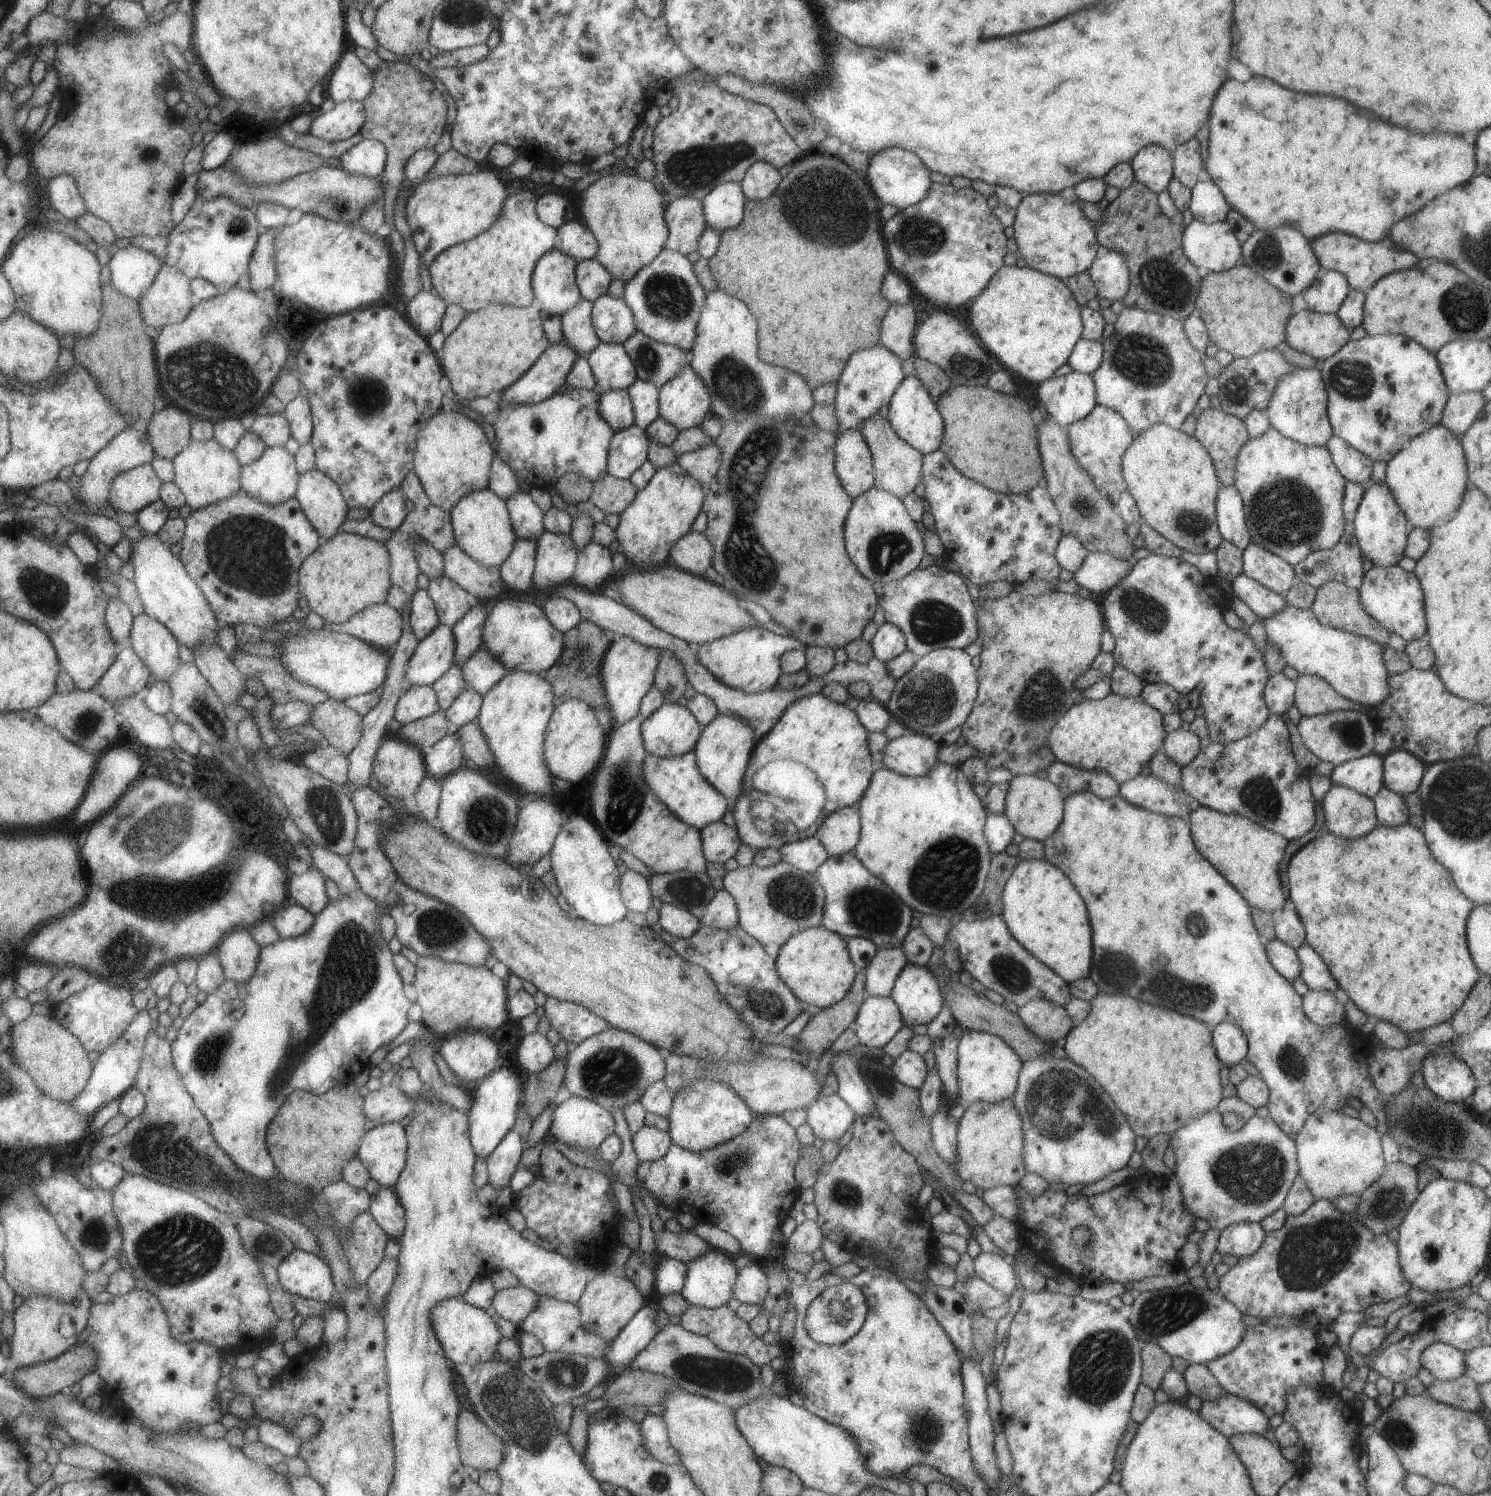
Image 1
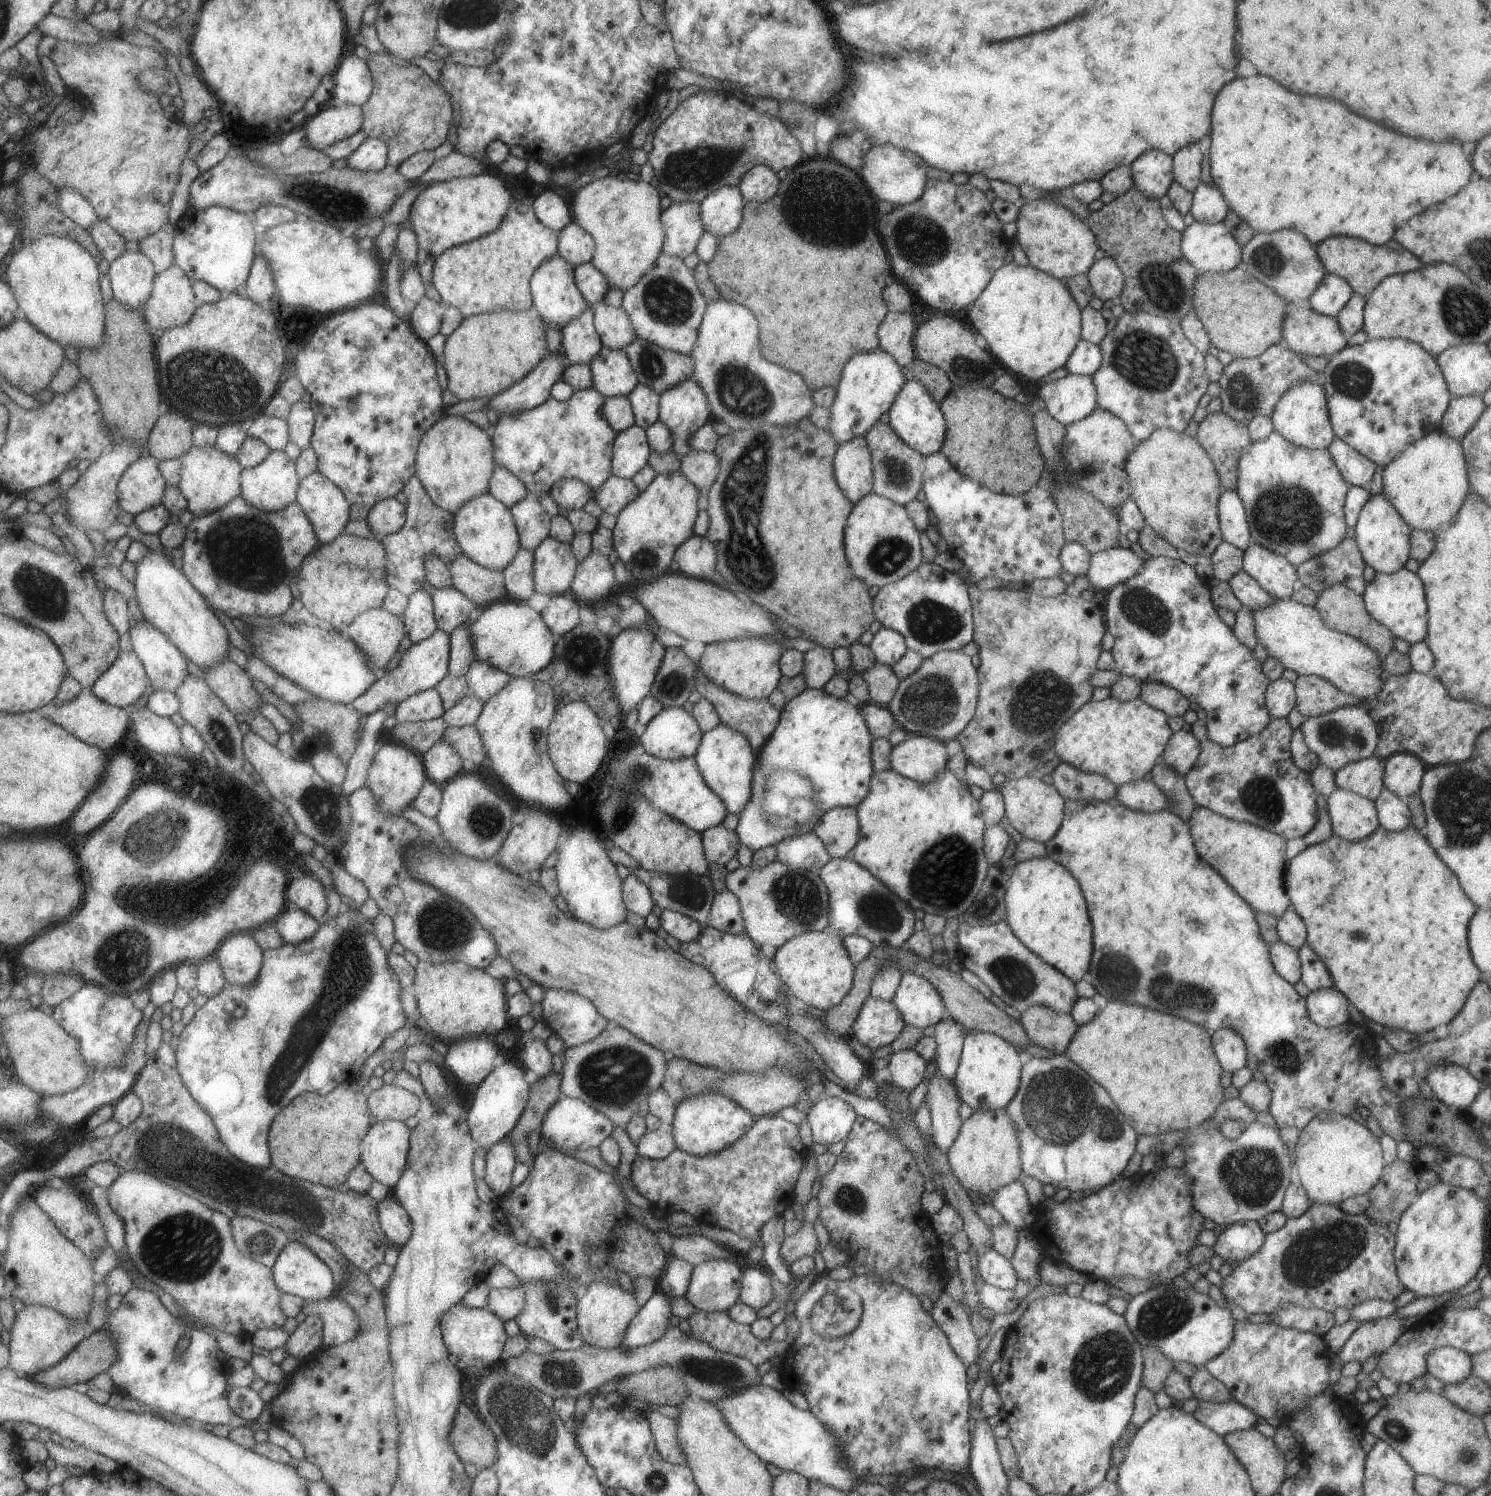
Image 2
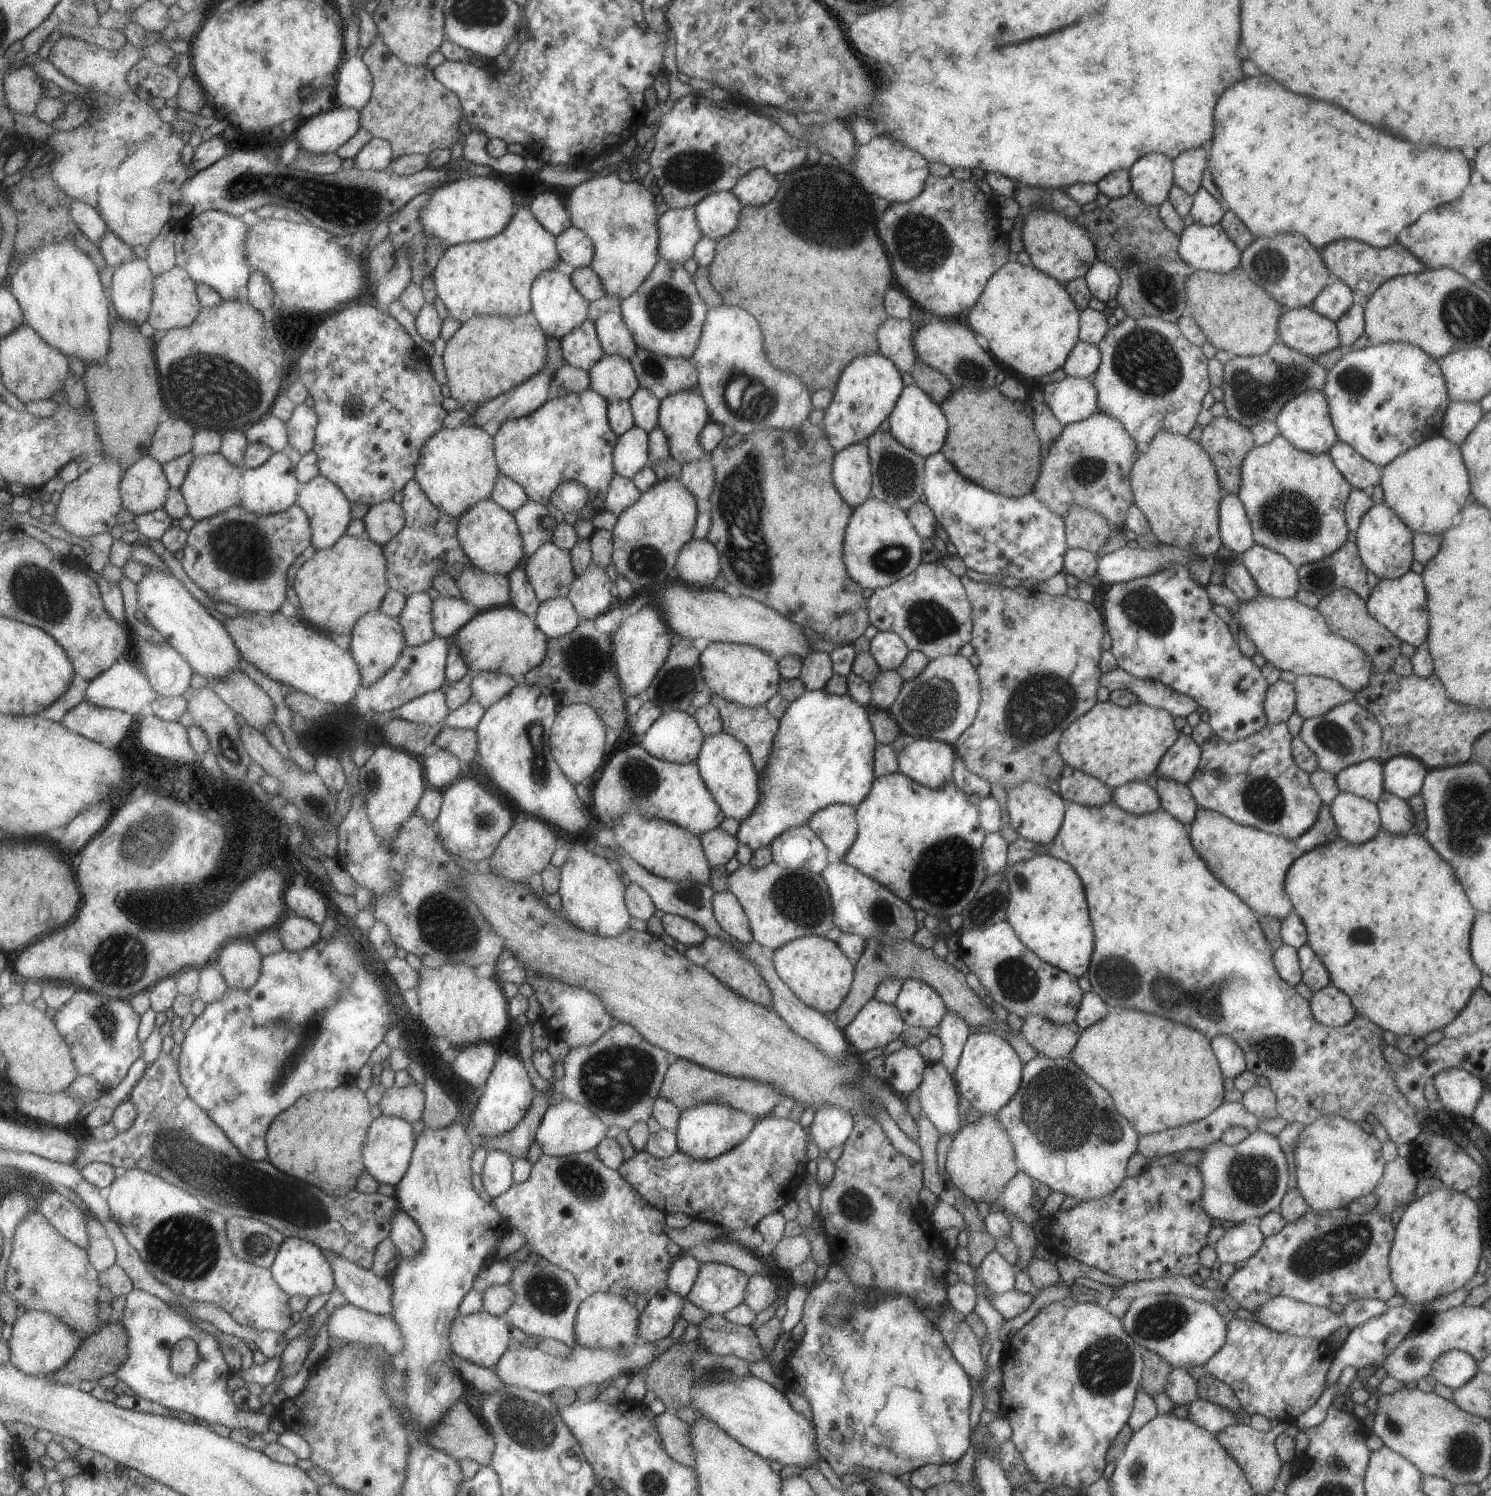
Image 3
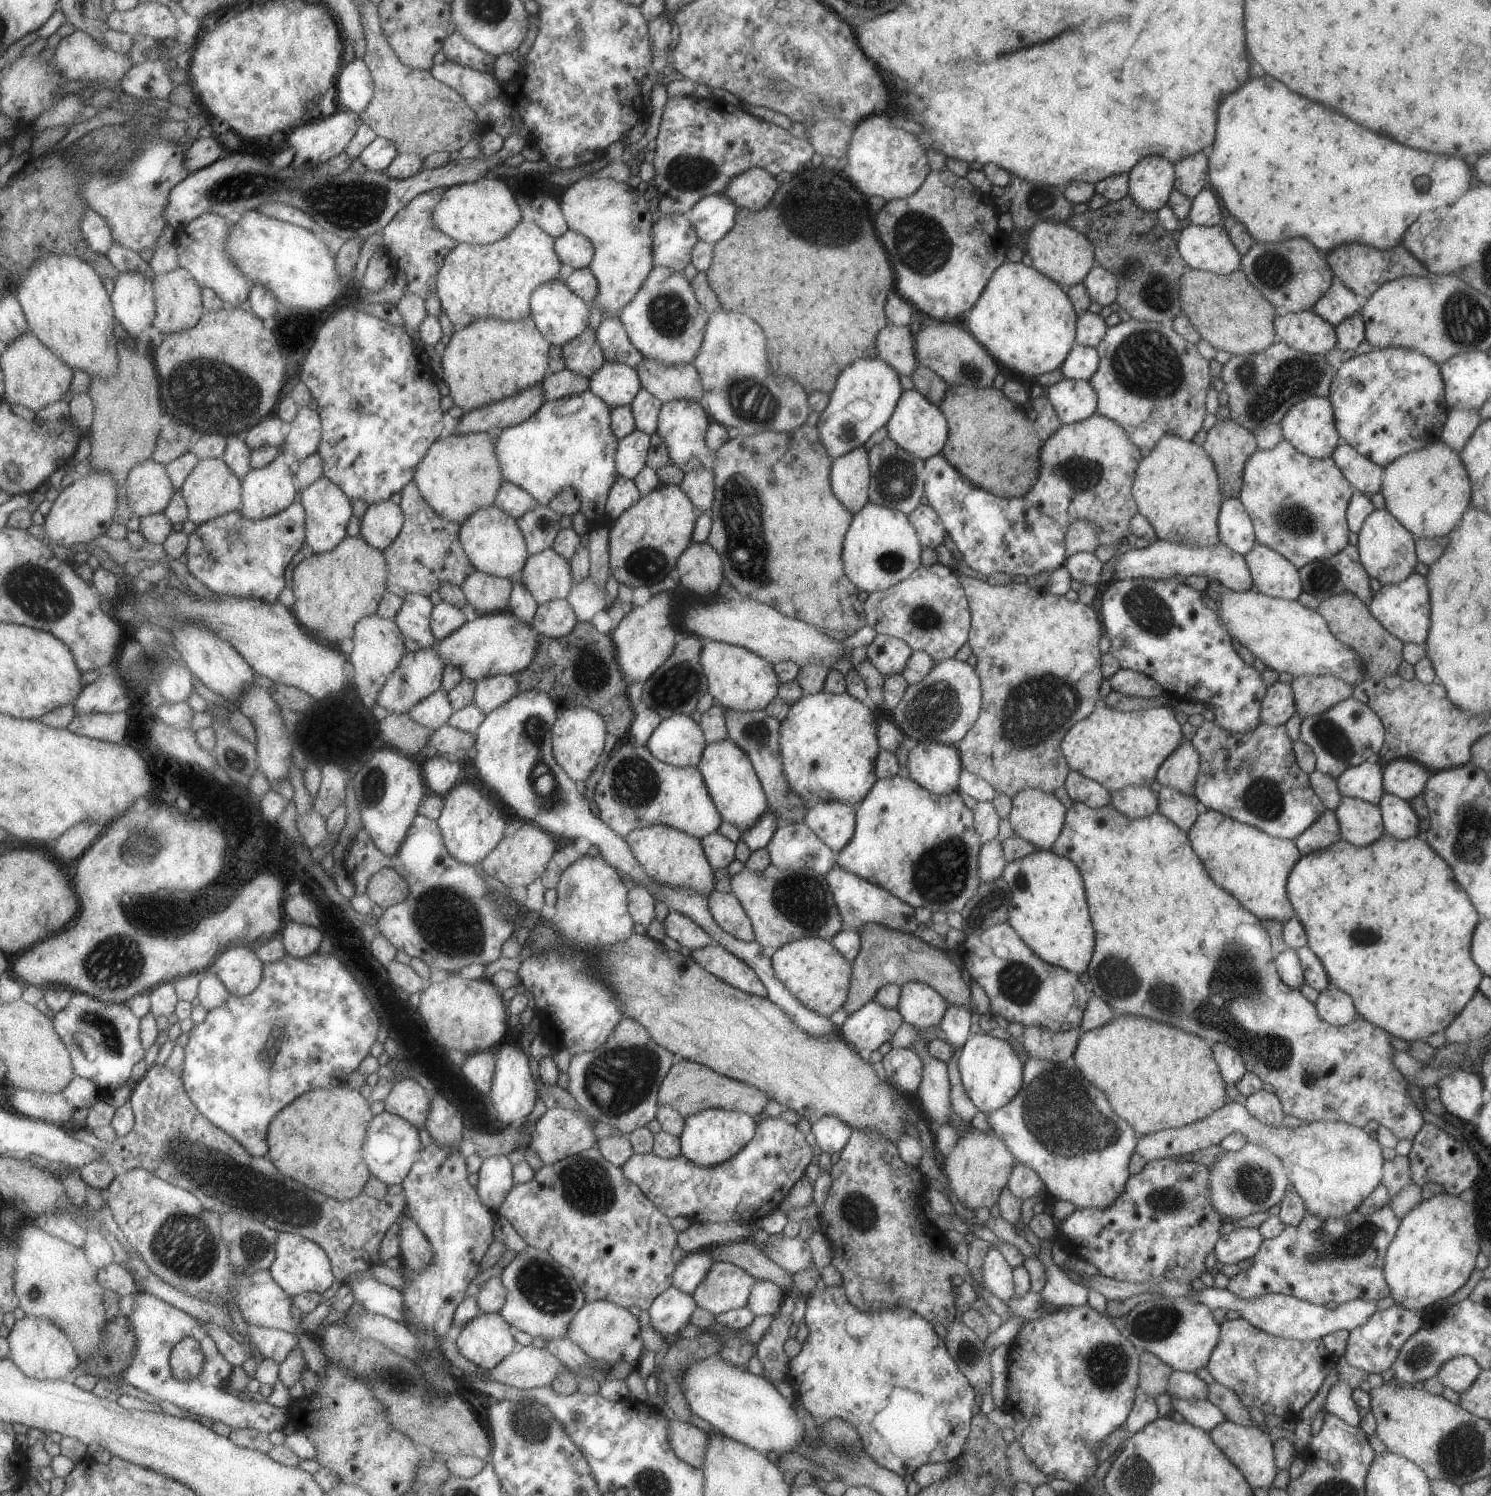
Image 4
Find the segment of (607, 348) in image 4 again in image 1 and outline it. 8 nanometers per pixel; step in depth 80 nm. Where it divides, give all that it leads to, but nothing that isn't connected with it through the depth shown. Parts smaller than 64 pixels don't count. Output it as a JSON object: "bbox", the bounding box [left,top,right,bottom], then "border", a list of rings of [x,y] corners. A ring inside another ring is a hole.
{"bbox":[591,295,637,344],"border":[[[601,295],[592,302],[591,322],[601,343],[622,344],[637,331],[624,300]]]}

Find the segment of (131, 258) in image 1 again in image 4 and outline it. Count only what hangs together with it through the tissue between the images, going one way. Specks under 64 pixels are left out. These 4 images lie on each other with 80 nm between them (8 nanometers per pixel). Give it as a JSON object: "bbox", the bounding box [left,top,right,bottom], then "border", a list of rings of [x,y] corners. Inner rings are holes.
{"bbox":[112,273,157,341],"border":[[[121,273],[115,280],[115,290],[112,292],[112,303],[116,312],[116,320],[135,341],[147,330],[153,328],[157,318],[156,290],[153,279],[144,273]]]}

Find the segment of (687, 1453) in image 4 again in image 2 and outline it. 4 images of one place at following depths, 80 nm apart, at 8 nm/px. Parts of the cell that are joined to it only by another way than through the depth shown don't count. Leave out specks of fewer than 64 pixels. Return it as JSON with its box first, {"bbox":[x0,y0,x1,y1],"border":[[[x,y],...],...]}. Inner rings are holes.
{"bbox":[645,1411,685,1465],"border":[[[657,1411],[645,1413],[649,1428],[653,1435],[656,1451],[663,1460],[674,1465],[685,1465],[685,1455],[676,1437],[677,1423],[674,1418],[668,1418]]]}

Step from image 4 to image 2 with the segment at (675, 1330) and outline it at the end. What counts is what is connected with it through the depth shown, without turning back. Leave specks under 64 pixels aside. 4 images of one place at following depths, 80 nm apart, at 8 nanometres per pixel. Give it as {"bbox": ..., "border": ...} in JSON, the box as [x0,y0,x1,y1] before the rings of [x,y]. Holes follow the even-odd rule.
{"bbox":[621,1290,672,1350],"border":[[[655,1290],[629,1321],[621,1348],[628,1350],[629,1347],[648,1345],[664,1335],[672,1314],[670,1298],[663,1291]]]}

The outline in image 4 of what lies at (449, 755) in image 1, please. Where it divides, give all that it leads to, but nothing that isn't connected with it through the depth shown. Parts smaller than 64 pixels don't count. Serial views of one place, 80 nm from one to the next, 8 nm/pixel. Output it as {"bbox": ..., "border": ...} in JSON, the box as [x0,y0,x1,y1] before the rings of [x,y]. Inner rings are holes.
{"bbox":[425,755,460,797],"border":[[[441,755],[427,759],[425,763],[425,778],[429,792],[445,797],[459,785],[460,761],[451,761]]]}

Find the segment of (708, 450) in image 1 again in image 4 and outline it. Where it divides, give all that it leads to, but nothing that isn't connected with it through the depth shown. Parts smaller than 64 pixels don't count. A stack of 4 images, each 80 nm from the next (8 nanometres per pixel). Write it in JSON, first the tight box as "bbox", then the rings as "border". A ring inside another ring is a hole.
{"bbox":[680,468,714,513],"border":[[[698,468],[683,475],[680,489],[689,498],[697,513],[707,513],[714,495],[714,475],[712,471]]]}

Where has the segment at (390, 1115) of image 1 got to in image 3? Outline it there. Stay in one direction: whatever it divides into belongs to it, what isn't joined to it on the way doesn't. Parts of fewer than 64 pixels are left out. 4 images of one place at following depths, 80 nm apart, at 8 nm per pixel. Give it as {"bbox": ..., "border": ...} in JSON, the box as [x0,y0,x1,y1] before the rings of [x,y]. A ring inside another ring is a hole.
{"bbox":[378,1085,427,1124],"border":[[[416,1085],[393,1086],[378,1106],[385,1115],[401,1117],[415,1124],[424,1118],[427,1096],[424,1089]]]}

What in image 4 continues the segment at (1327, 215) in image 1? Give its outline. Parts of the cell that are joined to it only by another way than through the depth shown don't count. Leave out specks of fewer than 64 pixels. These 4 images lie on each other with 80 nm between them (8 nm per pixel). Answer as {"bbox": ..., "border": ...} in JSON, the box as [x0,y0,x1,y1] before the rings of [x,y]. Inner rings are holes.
{"bbox":[1207,76,1474,254],"border":[[[1271,76],[1251,78],[1237,92],[1229,94],[1217,108],[1216,126],[1217,134],[1208,157],[1207,185],[1213,188],[1228,214],[1243,224],[1257,243],[1281,241],[1283,236],[1287,239],[1303,236],[1326,254],[1339,245],[1351,243],[1389,250],[1402,242],[1403,232],[1421,212],[1453,204],[1470,188],[1474,177],[1472,169],[1459,158],[1411,150],[1377,136],[1349,118],[1289,92],[1289,88]]]}

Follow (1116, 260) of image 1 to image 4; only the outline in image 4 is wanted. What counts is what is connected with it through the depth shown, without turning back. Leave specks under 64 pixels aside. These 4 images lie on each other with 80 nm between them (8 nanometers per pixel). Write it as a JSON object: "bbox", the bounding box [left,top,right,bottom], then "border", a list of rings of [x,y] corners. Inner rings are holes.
{"bbox":[1081,263,1117,308],"border":[[[1095,263],[1089,269],[1081,283],[1087,291],[1090,302],[1099,304],[1101,308],[1115,302],[1117,280],[1112,273],[1099,266],[1099,264]]]}

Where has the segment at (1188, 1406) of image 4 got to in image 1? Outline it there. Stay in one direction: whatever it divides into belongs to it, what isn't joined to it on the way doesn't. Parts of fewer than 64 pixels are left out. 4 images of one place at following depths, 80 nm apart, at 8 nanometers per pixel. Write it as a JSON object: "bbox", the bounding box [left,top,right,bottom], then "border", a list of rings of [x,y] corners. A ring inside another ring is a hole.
{"bbox":[1197,1393,1269,1438],"border":[[[1229,1393],[1215,1400],[1202,1401],[1197,1412],[1209,1426],[1227,1438],[1249,1432],[1261,1436],[1269,1429],[1269,1419],[1258,1408]]]}

